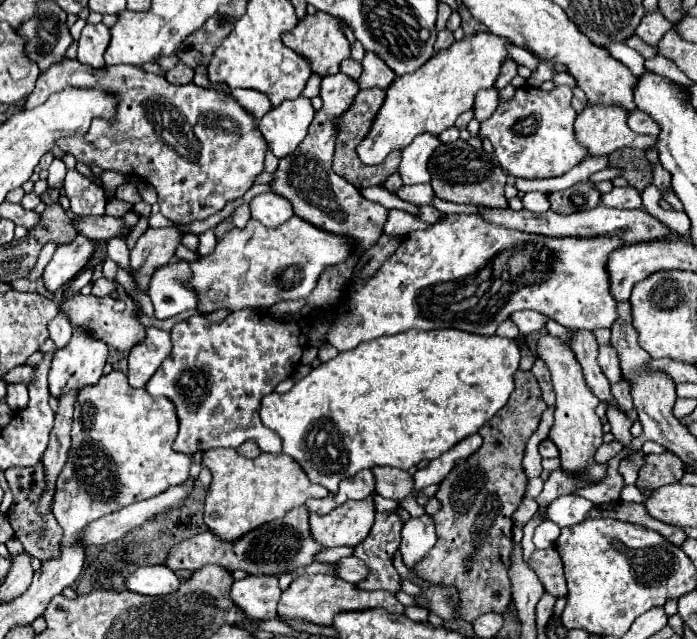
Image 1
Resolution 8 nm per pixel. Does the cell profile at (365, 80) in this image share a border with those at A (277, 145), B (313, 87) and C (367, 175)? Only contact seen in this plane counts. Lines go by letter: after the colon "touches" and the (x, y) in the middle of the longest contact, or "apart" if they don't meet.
A: apart
B: apart
C: touches (373, 87)

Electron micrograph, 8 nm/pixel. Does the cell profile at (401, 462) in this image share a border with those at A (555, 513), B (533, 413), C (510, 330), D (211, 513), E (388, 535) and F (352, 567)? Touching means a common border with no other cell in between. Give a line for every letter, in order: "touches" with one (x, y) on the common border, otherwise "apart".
A: apart
B: touches (505, 404)
C: touches (504, 336)
D: touches (306, 471)
E: apart
F: apart

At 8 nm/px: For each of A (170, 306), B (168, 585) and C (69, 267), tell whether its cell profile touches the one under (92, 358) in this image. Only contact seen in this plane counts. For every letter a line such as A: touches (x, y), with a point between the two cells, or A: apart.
A: apart
B: apart
C: apart

